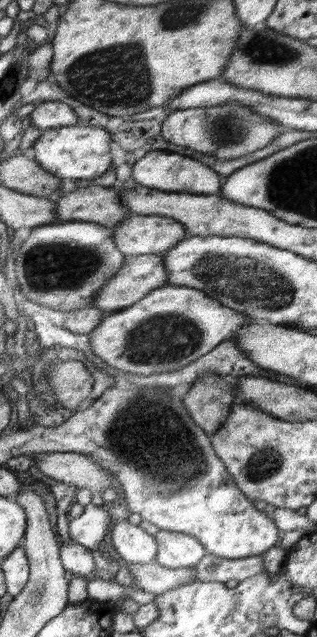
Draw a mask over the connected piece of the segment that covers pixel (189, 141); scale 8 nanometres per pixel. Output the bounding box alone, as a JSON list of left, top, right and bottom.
[161,101,284,160]

